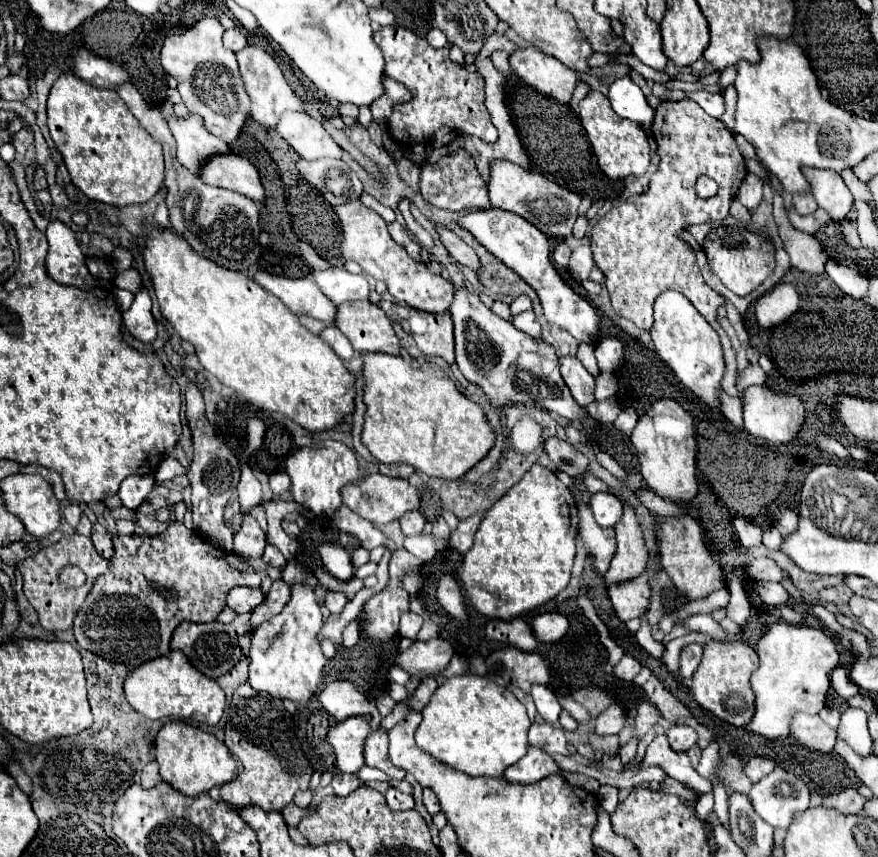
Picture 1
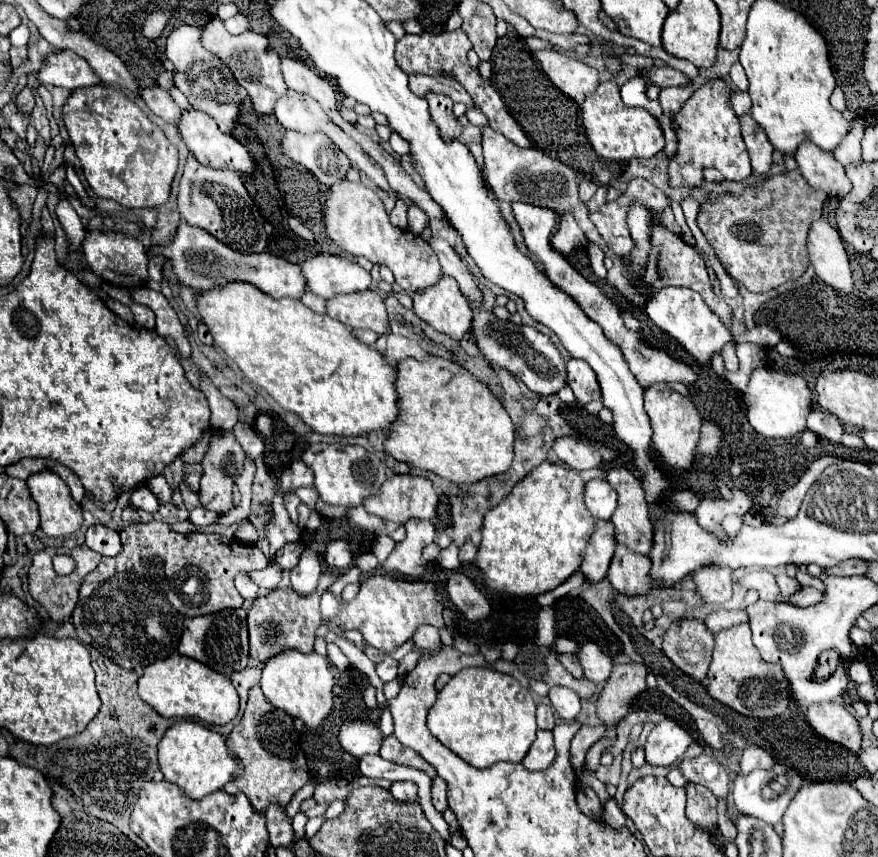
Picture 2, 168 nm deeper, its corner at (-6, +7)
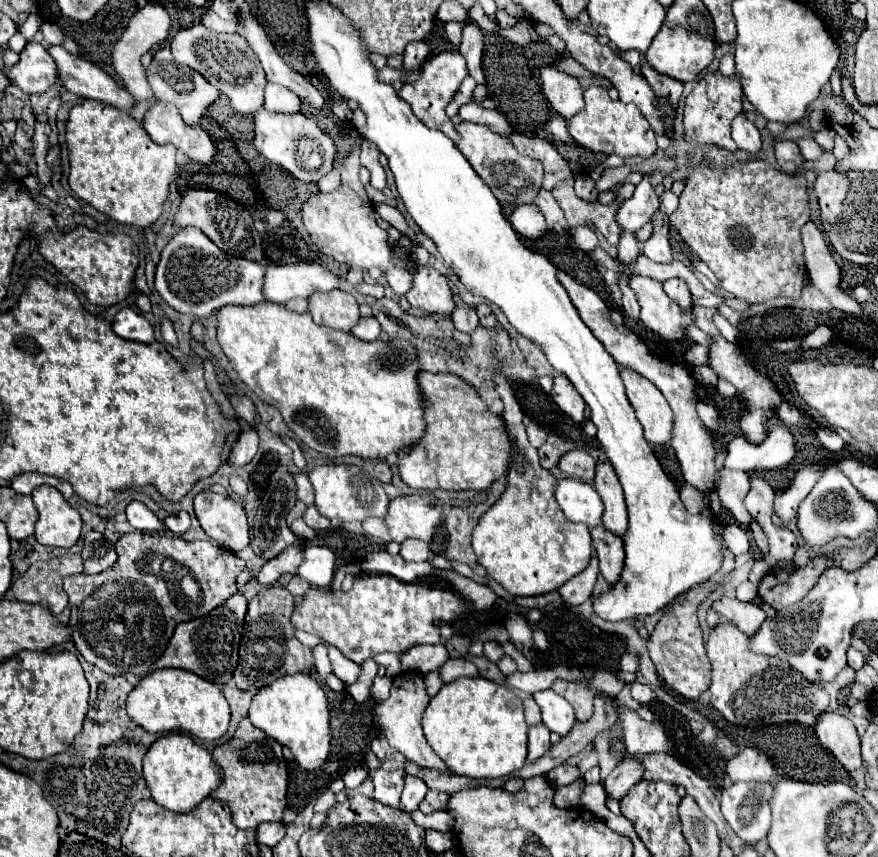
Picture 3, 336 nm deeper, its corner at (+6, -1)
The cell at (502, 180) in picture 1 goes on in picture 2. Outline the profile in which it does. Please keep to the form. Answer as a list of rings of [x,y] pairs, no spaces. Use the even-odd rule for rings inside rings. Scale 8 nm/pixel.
[[[488,126],[482,128],[482,146],[484,146],[484,162],[486,162],[486,182],[494,198],[550,208],[558,216],[564,216],[566,212],[570,212],[582,230],[592,228],[586,206],[578,196],[576,172],[572,168],[544,156],[536,148],[520,148],[512,144],[508,138],[504,138],[500,132],[494,132]]]

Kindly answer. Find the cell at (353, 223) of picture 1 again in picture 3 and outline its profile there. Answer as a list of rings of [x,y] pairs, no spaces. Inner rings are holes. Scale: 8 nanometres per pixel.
[[[338,186],[334,192],[312,194],[304,202],[302,220],[312,242],[326,256],[342,264],[348,264],[349,267],[358,266],[362,270],[368,270],[370,266],[378,266],[386,274],[390,288],[398,296],[404,296],[408,292],[408,286],[412,286],[412,266],[414,266],[412,258],[404,258],[396,266],[390,264],[392,250],[388,246],[386,230],[380,230],[380,226],[376,224],[374,208],[368,202],[364,202],[352,188]]]

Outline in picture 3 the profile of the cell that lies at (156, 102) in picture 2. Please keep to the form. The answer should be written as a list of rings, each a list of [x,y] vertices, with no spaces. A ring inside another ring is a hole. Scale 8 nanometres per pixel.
[[[50,46],[48,54],[58,66],[60,86],[68,92],[116,106],[120,110],[130,110],[130,106],[134,104],[132,96],[128,96],[122,86],[118,86],[106,72],[102,72],[90,60],[72,56],[62,46]]]

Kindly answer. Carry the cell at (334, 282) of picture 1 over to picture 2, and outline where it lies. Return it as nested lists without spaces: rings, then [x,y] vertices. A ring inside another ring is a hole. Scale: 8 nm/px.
[[[317,255],[302,264],[302,272],[308,280],[308,290],[326,300],[340,294],[338,290],[360,292],[368,290],[372,284],[370,272],[342,256]]]

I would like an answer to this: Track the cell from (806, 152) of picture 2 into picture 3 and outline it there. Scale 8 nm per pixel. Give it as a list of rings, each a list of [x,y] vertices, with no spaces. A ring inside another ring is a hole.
[[[774,138],[774,152],[776,152],[778,166],[788,174],[794,174],[794,166],[800,166],[804,162],[804,158],[800,156],[800,150],[796,148],[796,142],[792,140]]]

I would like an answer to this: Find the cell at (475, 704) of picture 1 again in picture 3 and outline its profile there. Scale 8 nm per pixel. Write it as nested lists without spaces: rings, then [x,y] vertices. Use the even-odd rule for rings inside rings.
[[[482,676],[444,684],[430,700],[422,728],[432,750],[452,774],[468,778],[500,778],[520,770],[528,754],[528,726],[522,700],[508,688]]]

